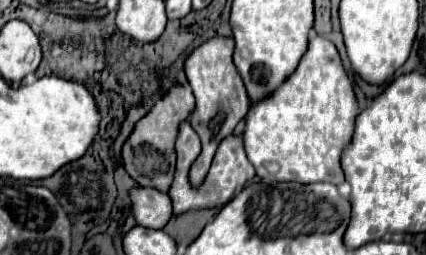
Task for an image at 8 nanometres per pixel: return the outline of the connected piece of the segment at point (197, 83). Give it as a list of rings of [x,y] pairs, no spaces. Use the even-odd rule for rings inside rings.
[[[213,37],[203,45],[199,45],[185,61],[185,73],[197,99],[197,107],[189,123],[197,131],[203,143],[203,151],[197,157],[197,161],[191,165],[191,173],[189,173],[193,185],[201,185],[203,177],[209,171],[217,145],[235,131],[239,121],[249,111],[249,97],[241,81],[241,75],[233,65],[233,51],[235,51],[235,41],[231,37]]]

